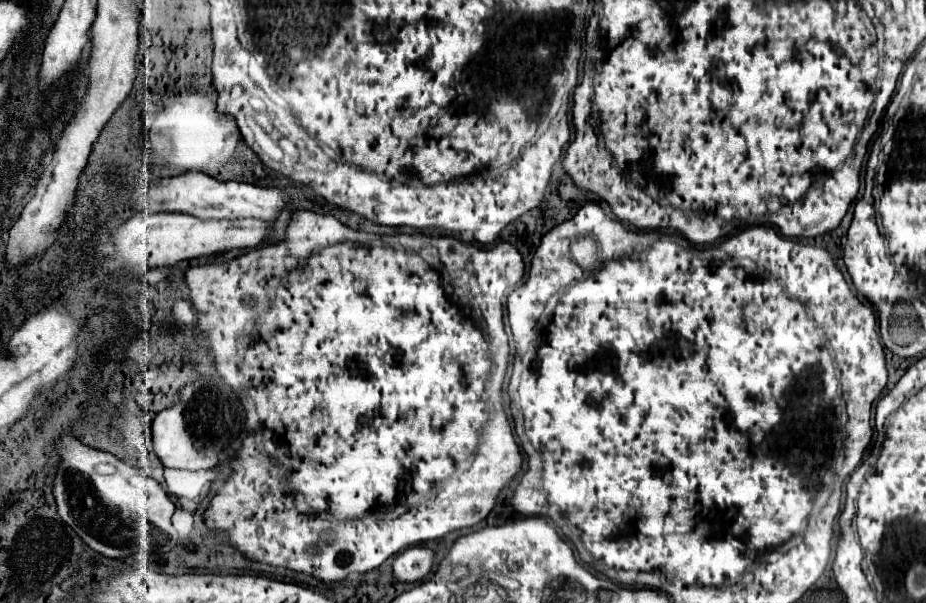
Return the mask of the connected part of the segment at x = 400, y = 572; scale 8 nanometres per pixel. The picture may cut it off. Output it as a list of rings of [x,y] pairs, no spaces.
[[[411,546],[397,556],[393,574],[403,582],[417,582],[425,578],[435,564],[435,550],[427,546]]]

